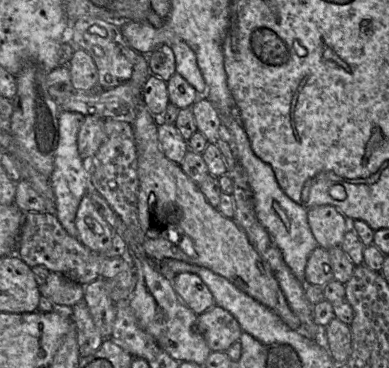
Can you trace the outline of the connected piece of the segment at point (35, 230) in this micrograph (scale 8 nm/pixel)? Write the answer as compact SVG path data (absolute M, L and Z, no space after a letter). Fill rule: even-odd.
M28 212L24 214L16 254L30 267L44 266L50 272L59 273L68 279L86 286L101 276L105 261L124 257L127 244L120 234L114 234L112 246L103 253L86 247L78 238L69 235L59 222L56 214L50 212Z

